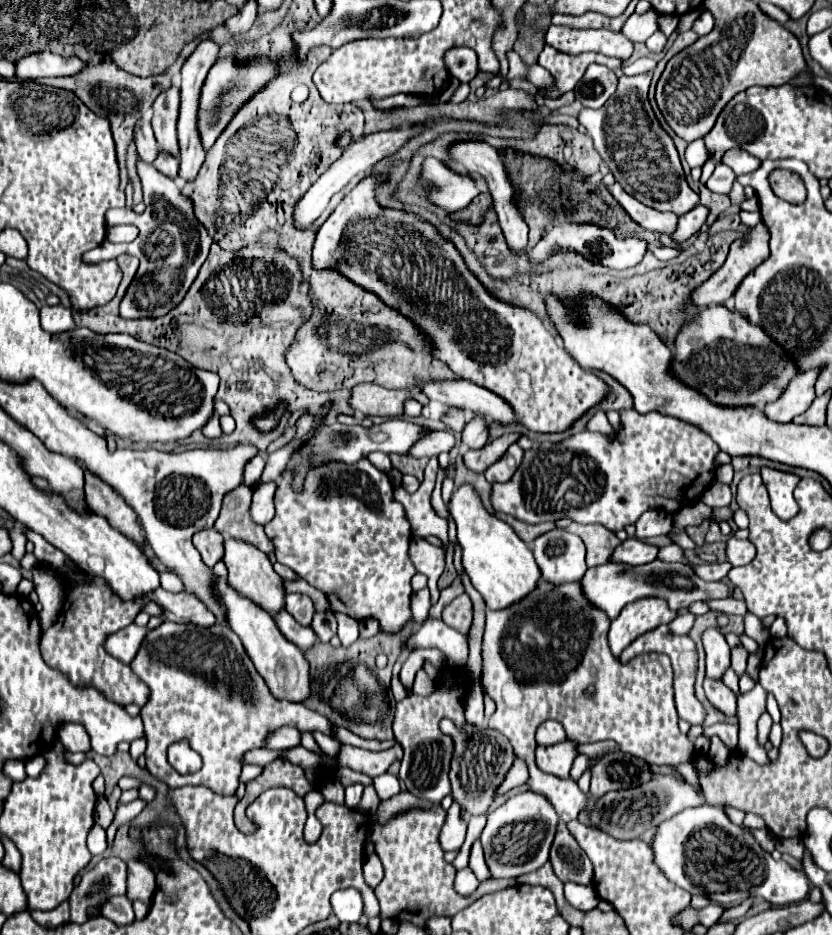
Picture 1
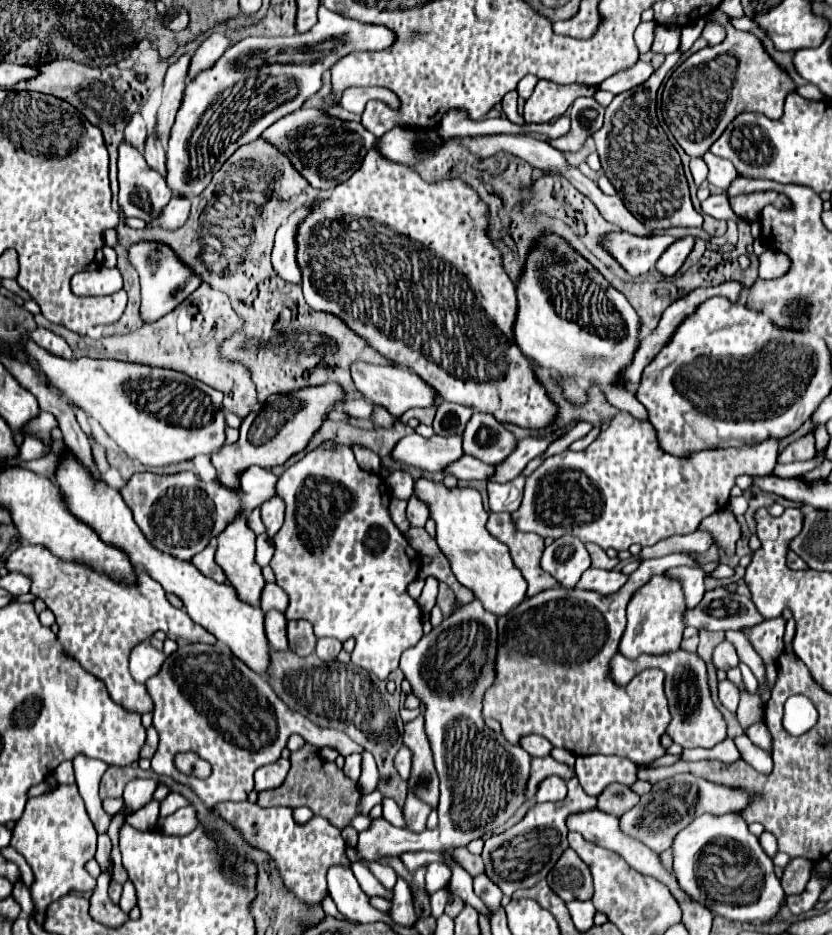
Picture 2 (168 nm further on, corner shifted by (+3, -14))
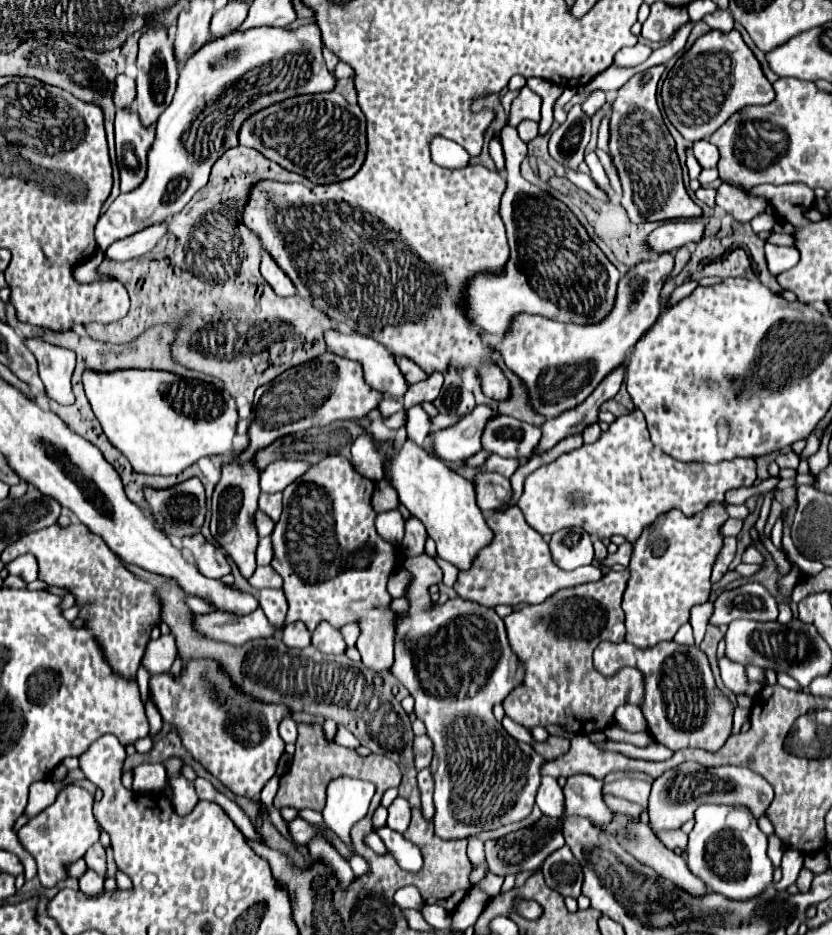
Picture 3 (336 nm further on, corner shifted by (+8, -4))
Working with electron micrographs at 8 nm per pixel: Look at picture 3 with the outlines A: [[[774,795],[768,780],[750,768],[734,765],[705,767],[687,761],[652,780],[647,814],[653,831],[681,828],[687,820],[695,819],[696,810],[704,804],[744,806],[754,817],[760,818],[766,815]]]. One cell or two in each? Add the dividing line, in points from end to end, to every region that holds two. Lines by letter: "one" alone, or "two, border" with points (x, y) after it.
A: one

